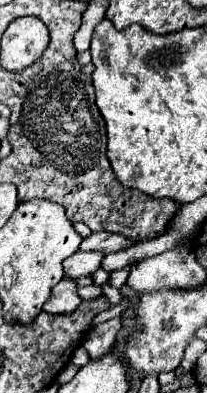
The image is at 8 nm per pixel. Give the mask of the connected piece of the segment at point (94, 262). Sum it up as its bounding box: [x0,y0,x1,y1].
[63,250,105,278]

